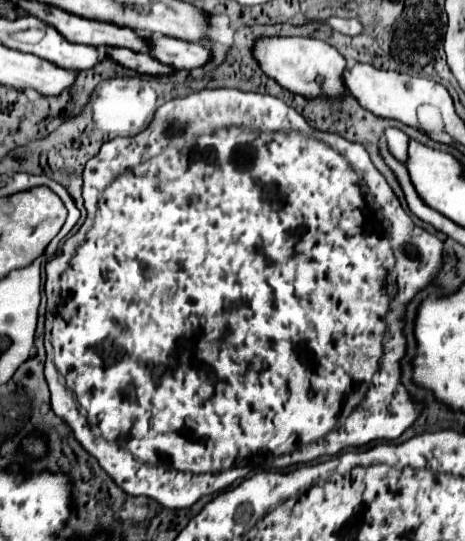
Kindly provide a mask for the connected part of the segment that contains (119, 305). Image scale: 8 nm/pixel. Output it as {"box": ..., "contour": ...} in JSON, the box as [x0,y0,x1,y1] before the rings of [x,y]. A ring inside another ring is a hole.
{"box":[44,89,444,509],"contour":[[[204,89],[164,103],[146,131],[134,137],[106,141],[98,155],[86,163],[84,205],[88,209],[86,223],[65,241],[60,249],[62,255],[52,257],[45,265],[44,375],[54,413],[72,427],[82,447],[98,459],[100,467],[128,495],[152,497],[166,509],[188,509],[200,497],[218,493],[236,479],[244,479],[248,473],[236,473],[234,469],[248,459],[256,461],[268,455],[264,459],[278,459],[282,461],[280,467],[290,467],[322,455],[336,455],[346,447],[362,447],[370,441],[392,441],[424,411],[426,403],[414,401],[400,381],[400,361],[406,355],[404,316],[408,301],[412,301],[418,291],[436,283],[444,263],[444,245],[436,235],[416,227],[410,215],[404,213],[400,201],[372,165],[362,145],[350,143],[339,134],[315,129],[278,97],[236,89]],[[176,145],[180,145],[180,149],[166,149]],[[390,273],[396,273],[396,283],[390,279]],[[384,335],[389,335],[389,341],[384,341]]]}

